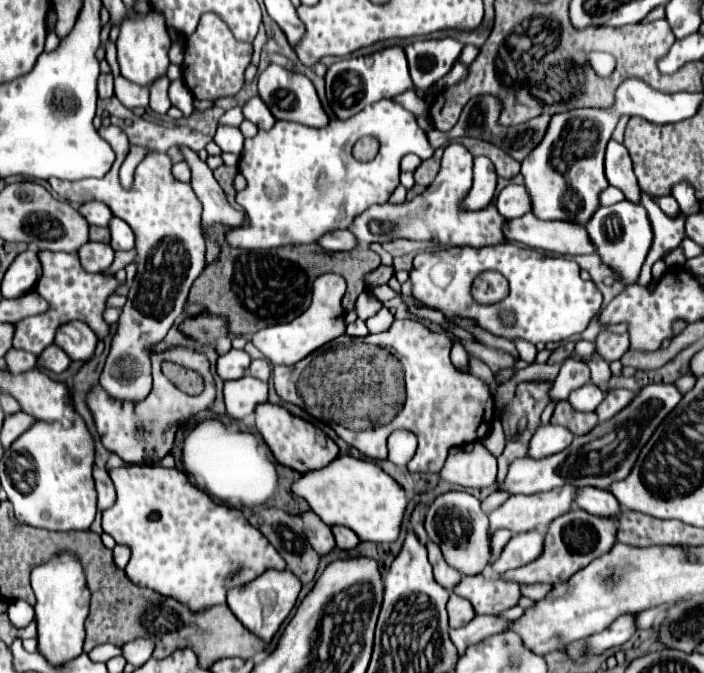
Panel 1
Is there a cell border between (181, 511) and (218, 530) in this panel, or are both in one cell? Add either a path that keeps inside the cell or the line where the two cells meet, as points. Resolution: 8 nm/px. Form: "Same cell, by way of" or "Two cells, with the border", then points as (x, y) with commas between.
Same cell, by way of (196, 531)

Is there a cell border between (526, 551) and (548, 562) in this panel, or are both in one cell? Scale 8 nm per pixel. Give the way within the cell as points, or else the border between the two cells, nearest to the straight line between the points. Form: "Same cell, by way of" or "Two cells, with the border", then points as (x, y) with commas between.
Two cells, with the border (497, 576), (536, 561), (540, 554), (543, 554), (544, 531)

